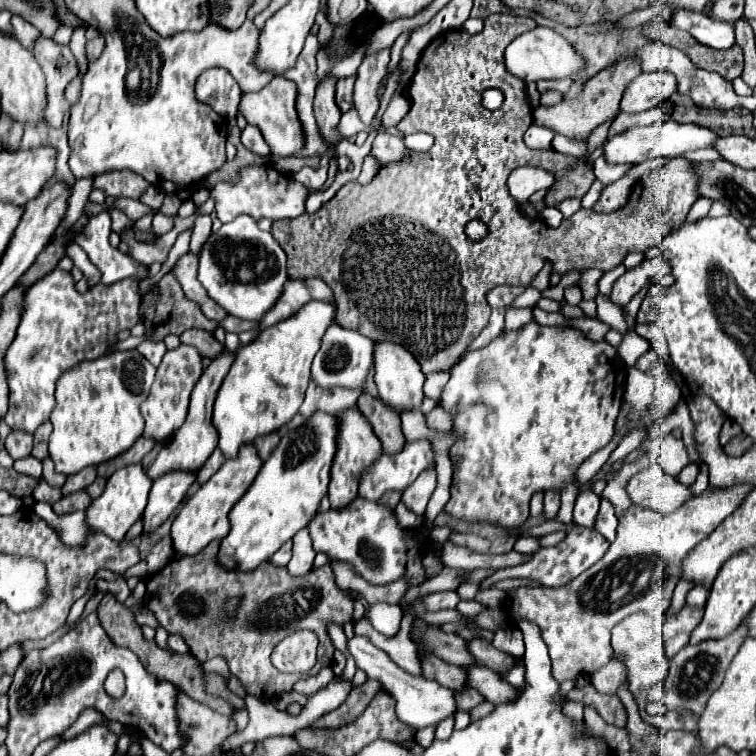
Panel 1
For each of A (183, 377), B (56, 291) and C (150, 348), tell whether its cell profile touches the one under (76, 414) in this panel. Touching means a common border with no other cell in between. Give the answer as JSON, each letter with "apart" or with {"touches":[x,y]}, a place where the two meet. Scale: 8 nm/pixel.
{"A":{"touches":[144,400]},"B":{"touches":[66,371]},"C":{"touches":[146,358]}}

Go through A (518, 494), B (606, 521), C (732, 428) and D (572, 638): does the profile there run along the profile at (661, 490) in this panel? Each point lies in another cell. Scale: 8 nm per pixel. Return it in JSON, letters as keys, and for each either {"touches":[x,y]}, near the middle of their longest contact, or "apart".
{"A":"apart","B":"apart","C":"apart","D":{"touches":[660,511]}}

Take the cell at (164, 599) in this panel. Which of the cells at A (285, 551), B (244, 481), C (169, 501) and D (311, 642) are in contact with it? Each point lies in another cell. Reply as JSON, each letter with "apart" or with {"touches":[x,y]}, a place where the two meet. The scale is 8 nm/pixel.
{"A":{"touches":[276,565]},"B":{"touches":[200,551]},"C":"apart","D":{"touches":[287,636]}}

